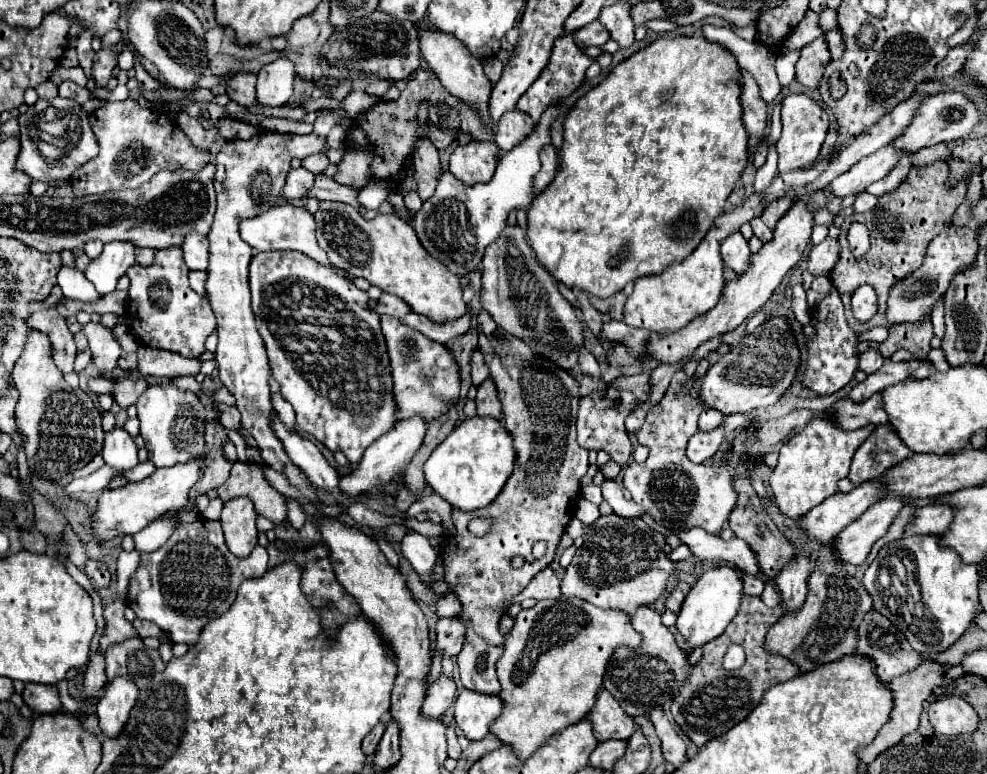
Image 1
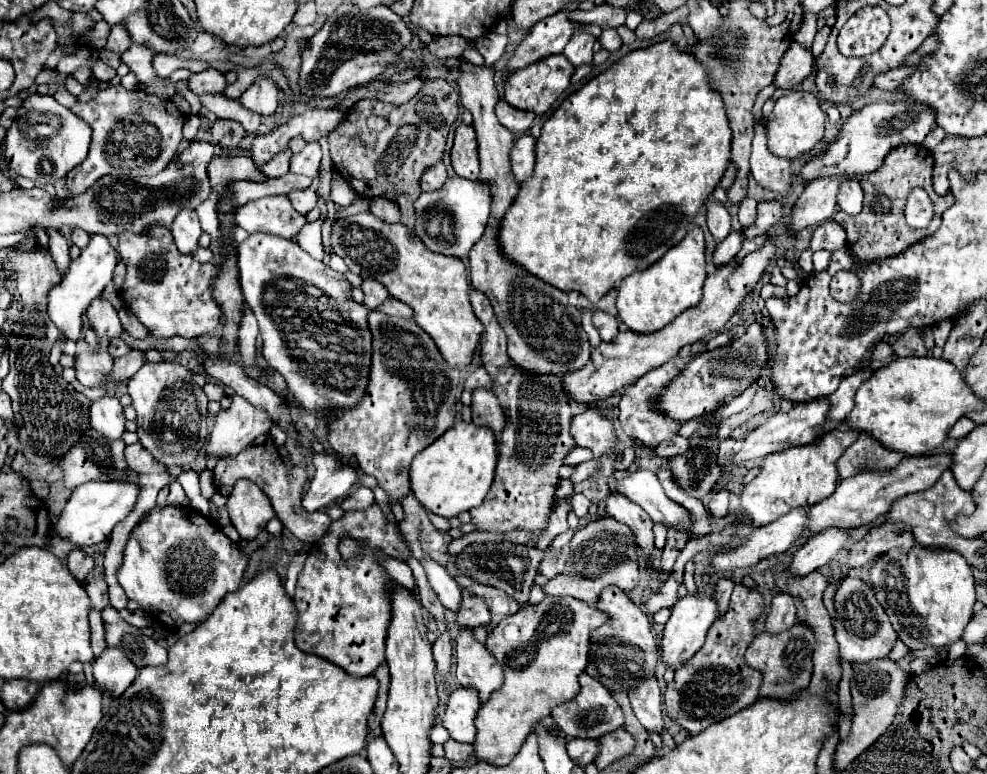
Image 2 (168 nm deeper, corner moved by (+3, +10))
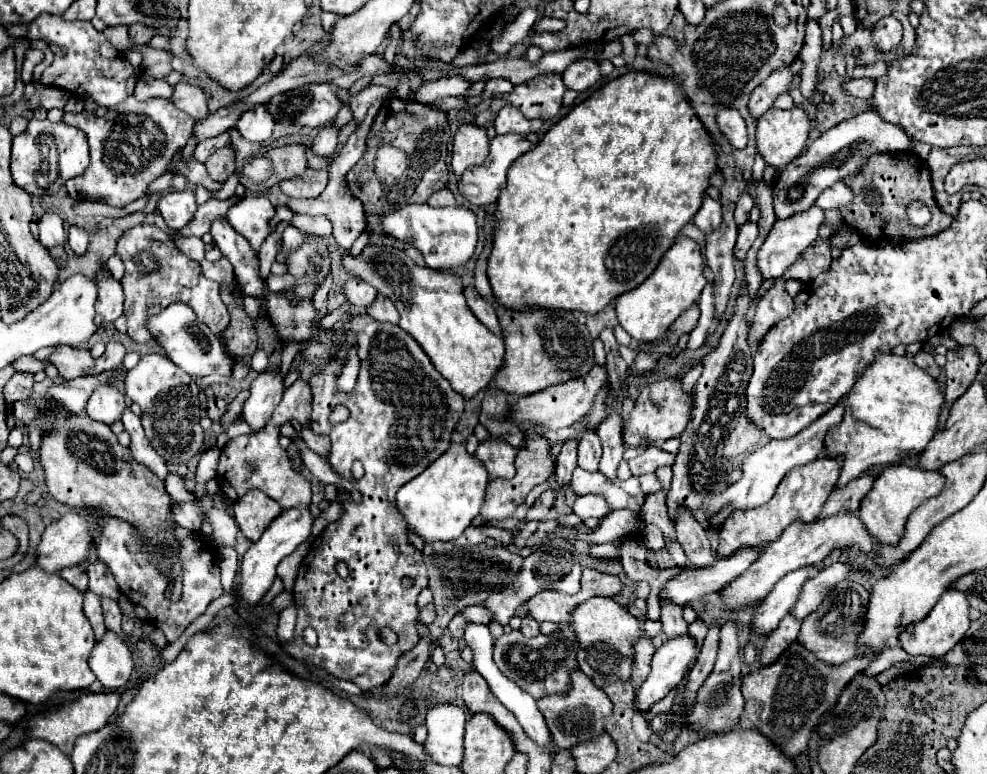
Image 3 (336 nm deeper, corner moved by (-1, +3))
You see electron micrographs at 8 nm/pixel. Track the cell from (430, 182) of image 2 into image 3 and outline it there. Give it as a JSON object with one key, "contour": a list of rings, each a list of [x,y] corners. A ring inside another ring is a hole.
{"contour":[[[448,187],[438,189],[438,191],[432,193],[430,199],[428,199],[428,205],[430,205],[430,207],[444,207],[444,205],[454,205],[454,203],[456,203],[456,201],[454,201],[454,195],[452,195],[452,191],[450,191]]]}

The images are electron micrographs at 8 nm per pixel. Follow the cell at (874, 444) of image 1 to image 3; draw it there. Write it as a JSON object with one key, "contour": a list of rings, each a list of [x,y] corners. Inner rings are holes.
{"contour":[[[864,473],[856,479],[852,479],[850,485],[834,487],[826,505],[824,505],[824,511],[820,513],[820,517],[828,517],[828,515],[840,513],[840,511],[856,511],[860,507],[860,501],[872,489],[874,481],[876,481],[876,475]]]}

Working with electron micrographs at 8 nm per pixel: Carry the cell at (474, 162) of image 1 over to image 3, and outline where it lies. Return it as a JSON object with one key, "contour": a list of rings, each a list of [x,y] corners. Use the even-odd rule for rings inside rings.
{"contour":[[[462,125],[452,139],[452,169],[456,179],[460,179],[466,169],[482,165],[488,157],[488,147],[490,141],[482,127]]]}

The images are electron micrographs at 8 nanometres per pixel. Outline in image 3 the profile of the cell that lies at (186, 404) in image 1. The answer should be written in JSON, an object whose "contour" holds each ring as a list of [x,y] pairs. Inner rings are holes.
{"contour":[[[142,355],[140,363],[126,373],[126,395],[142,407],[142,425],[152,447],[164,461],[188,463],[204,451],[204,429],[200,425],[200,389],[196,381],[176,367],[168,357]]]}

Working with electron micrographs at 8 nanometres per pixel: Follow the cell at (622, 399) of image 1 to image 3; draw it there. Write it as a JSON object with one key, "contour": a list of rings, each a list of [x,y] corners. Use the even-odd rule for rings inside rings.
{"contour":[[[592,429],[582,431],[578,443],[578,467],[586,471],[596,471],[600,457],[602,457],[602,443],[598,439],[598,433]]]}

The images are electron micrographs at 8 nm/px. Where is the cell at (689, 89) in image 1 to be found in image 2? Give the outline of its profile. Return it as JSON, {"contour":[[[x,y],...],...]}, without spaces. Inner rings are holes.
{"contour":[[[666,40],[652,44],[642,50],[634,50],[620,58],[616,64],[612,64],[606,72],[594,76],[590,82],[586,82],[578,92],[570,94],[556,110],[554,114],[542,124],[542,134],[536,140],[536,164],[534,172],[528,180],[524,180],[518,188],[518,194],[508,208],[508,212],[502,216],[502,222],[498,226],[498,246],[500,252],[510,258],[510,262],[516,262],[516,266],[522,266],[528,274],[544,280],[546,284],[564,290],[564,292],[580,292],[590,302],[598,302],[610,288],[614,288],[622,278],[630,276],[636,270],[644,270],[652,266],[656,260],[660,260],[672,246],[676,246],[684,236],[688,226],[692,224],[692,218],[696,212],[704,206],[706,198],[712,194],[712,190],[718,186],[730,158],[730,140],[732,130],[728,126],[728,116],[724,114],[724,102],[722,98],[708,88],[706,70],[692,58],[692,54],[676,50],[676,46]]]}

